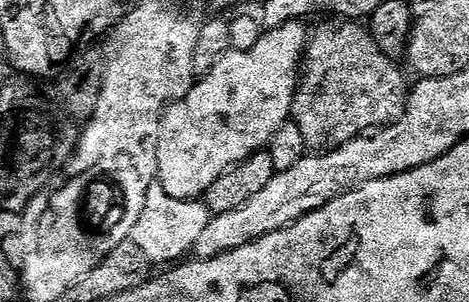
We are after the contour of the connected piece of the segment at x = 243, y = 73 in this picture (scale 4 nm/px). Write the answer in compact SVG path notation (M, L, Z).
M304 22L284 23L282 27L268 28L262 34L255 49L230 50L211 69L211 73L200 76L194 82L187 97L170 103L161 119L159 153L157 154L157 182L176 199L200 200L223 173L237 163L251 157L256 151L268 148L271 137L279 133L284 123L290 122L293 114L293 98L307 55L307 31Z

